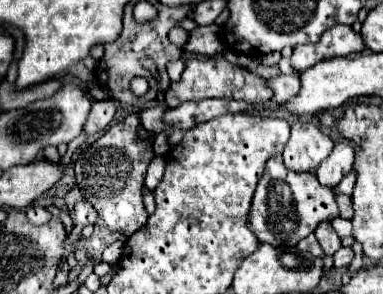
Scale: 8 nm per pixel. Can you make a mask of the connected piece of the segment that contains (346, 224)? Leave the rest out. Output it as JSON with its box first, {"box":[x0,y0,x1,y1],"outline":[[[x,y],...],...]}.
{"box":[331,218,351,238],"outline":[[[333,218],[331,220],[333,224],[333,230],[337,232],[339,238],[345,238],[345,236],[351,236],[351,220],[343,220],[343,218]]]}

